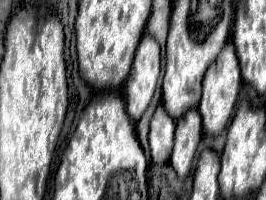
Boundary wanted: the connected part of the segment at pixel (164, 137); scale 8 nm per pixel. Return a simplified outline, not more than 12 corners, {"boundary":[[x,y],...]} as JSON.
{"boundary":[[156,107],[150,121],[150,159],[166,165],[174,145],[174,119]]}

